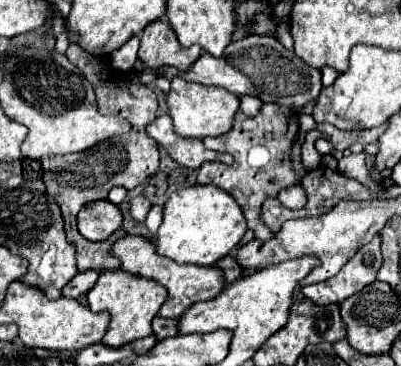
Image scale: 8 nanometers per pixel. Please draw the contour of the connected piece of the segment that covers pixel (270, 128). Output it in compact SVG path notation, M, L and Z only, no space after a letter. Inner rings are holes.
M264 104L256 116L246 116L246 114L238 112L234 118L232 130L226 132L224 136L204 138L206 148L216 150L216 152L228 152L234 158L234 162L232 162L232 166L226 166L222 162L204 162L198 168L196 180L200 184L214 184L214 186L230 192L236 198L236 202L240 204L240 208L246 216L248 228L254 230L256 238L260 238L260 240L272 238L272 232L258 218L262 202L268 196L276 196L278 190L296 184L296 180L298 180L294 174L294 168L292 168L292 160L290 160L290 146L292 146L292 140L296 134L298 134L298 112L296 110L284 108L280 104ZM256 146L264 146L268 150L268 156L266 156L268 160L264 166L252 166L248 162L250 150Z

